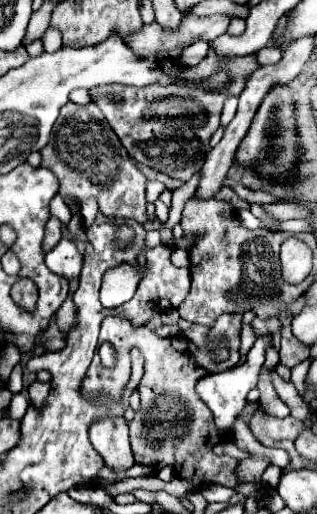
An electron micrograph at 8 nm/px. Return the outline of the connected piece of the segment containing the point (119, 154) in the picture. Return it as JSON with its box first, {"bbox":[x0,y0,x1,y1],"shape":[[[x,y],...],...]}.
{"bbox":[41,103,147,227],"shape":[[[65,103],[59,119],[55,121],[55,129],[51,133],[51,141],[41,149],[43,161],[41,167],[51,169],[59,183],[59,195],[63,199],[83,201],[85,197],[95,197],[99,203],[99,213],[111,219],[135,219],[145,227],[147,201],[145,201],[145,177],[137,169],[137,165],[129,159],[127,151],[119,143],[117,135],[109,127],[105,115],[99,111],[95,103],[77,105]]]}

